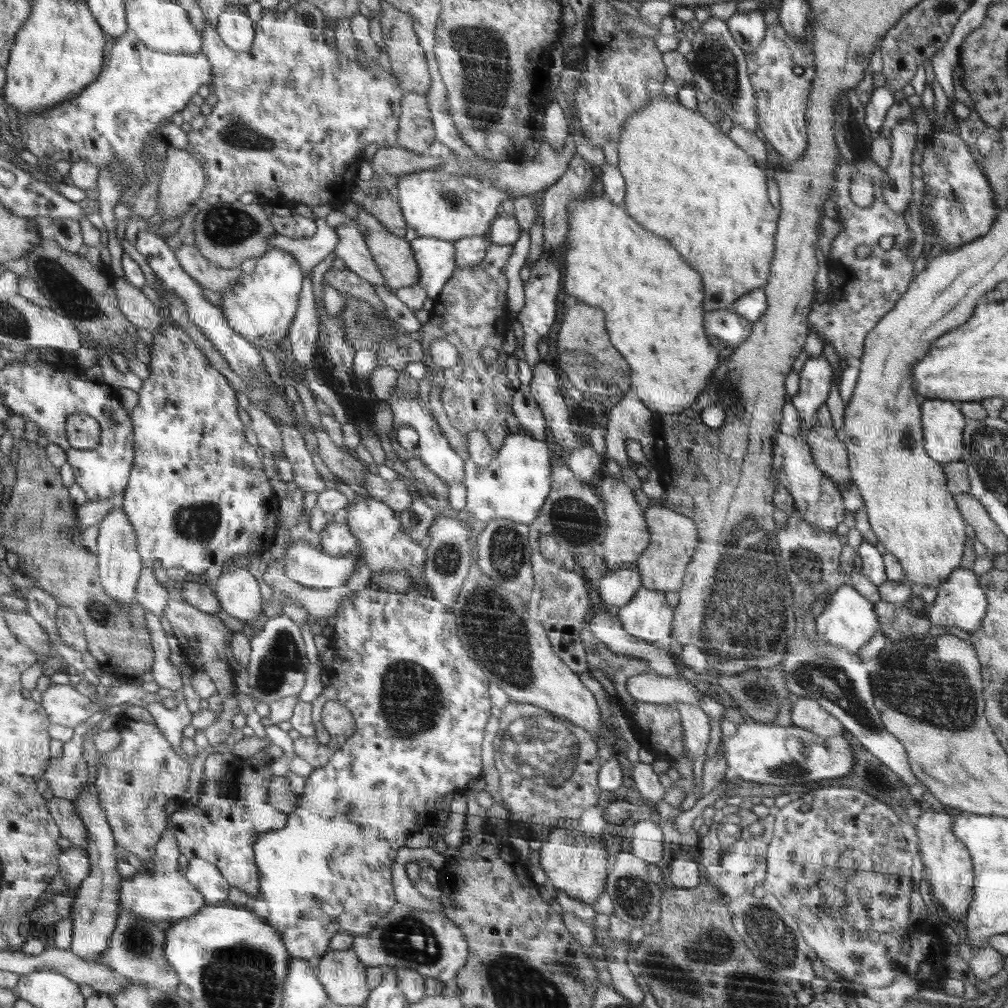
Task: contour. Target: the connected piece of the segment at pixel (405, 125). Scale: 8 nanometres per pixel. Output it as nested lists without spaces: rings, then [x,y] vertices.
[[[417,93],[404,94],[401,99],[400,126],[397,130],[397,144],[406,150],[425,154],[436,138],[429,101]]]

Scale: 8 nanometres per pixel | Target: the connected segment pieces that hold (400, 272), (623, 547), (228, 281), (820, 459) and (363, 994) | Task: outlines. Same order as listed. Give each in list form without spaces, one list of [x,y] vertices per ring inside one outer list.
[[[368,210],[360,211],[358,216],[354,217],[364,228],[367,235],[365,238],[374,262],[378,265],[382,276],[385,278],[385,284],[389,290],[418,285],[421,279],[421,271],[417,265],[417,259],[413,255],[413,247],[404,237],[395,236]]]
[[[603,474],[601,483],[602,502],[605,505],[607,529],[601,542],[604,549],[603,558],[609,571],[618,571],[626,563],[637,562],[651,542],[650,528],[647,525],[645,510],[640,510],[635,496],[630,488],[616,476]]]
[[[183,244],[177,249],[177,255],[182,266],[205,288],[209,288],[218,294],[231,288],[239,280],[241,267],[223,269],[216,262],[210,260],[196,245]]]
[[[815,425],[806,433],[805,441],[812,449],[813,460],[821,472],[826,472],[827,476],[839,483],[850,480],[848,454],[844,444],[836,438],[836,429],[833,426]]]
[[[352,949],[329,950],[316,968],[330,1003],[340,1006],[364,1005],[369,998],[366,967]]]

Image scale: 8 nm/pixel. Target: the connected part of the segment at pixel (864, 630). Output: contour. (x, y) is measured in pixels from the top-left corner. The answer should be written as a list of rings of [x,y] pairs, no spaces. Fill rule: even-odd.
[[[853,586],[838,589],[838,596],[831,596],[823,612],[816,618],[817,638],[825,643],[857,652],[872,636],[879,632],[879,622],[874,610],[874,602],[862,596]]]

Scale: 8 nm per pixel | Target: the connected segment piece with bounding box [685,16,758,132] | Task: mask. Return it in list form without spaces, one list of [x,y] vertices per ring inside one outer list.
[[[710,16],[702,22],[700,30],[691,40],[691,52],[685,56],[693,74],[693,82],[700,93],[715,100],[718,110],[729,115],[733,124],[746,130],[756,132],[757,112],[754,91],[748,81],[747,62],[744,51],[736,44],[726,22]]]

